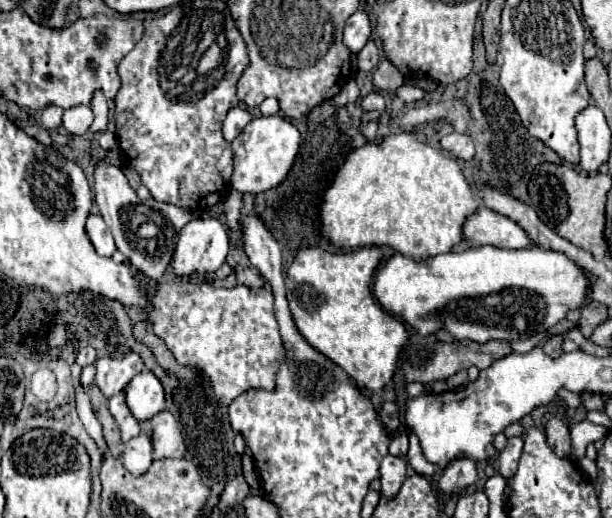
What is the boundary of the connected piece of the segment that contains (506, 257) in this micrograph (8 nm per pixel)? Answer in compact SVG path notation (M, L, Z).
M493 245L471 247L461 253L449 251L427 261L413 261L405 255L393 255L381 263L379 275L375 277L373 295L381 307L403 319L409 327L421 335L429 335L445 327L459 341L471 339L477 343L487 343L491 339L517 341L529 339L535 333L543 333L555 323L559 323L569 309L581 307L583 297L589 293L589 277L563 253L545 251L539 247L529 249L499 249Z

